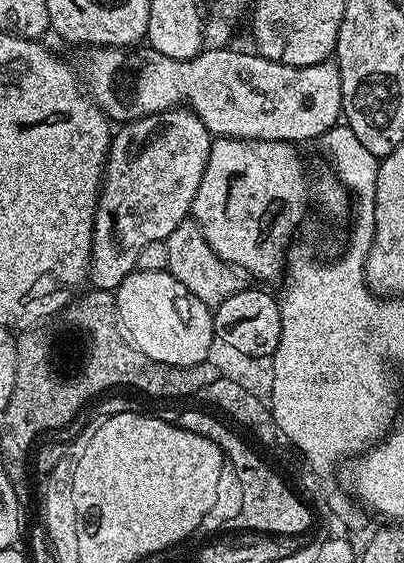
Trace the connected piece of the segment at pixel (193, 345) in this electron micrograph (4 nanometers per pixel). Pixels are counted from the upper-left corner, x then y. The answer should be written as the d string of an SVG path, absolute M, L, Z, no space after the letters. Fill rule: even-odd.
M134 270L128 277L124 277L124 281L118 287L114 295L114 304L118 314L118 330L135 349L144 353L144 357L164 365L181 367L204 363L211 358L210 346L215 346L216 343L211 308L206 307L204 301L200 301L200 297L188 293L188 289L184 289L184 285L180 285L180 281L176 281L176 277L172 277L169 271Z

